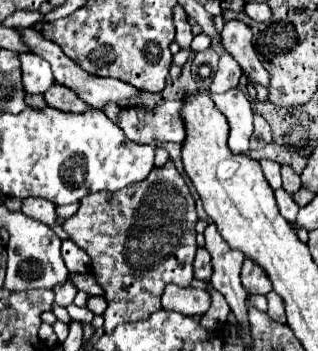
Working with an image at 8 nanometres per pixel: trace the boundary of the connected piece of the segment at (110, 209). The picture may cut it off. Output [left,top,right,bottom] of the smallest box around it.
[63,160,197,334]

